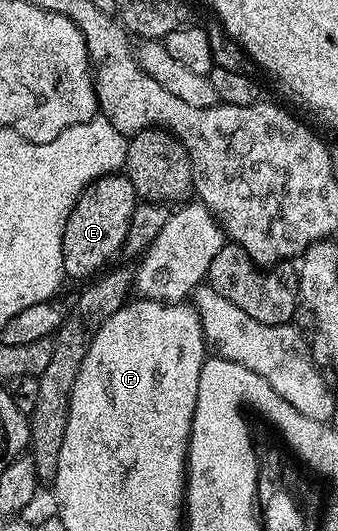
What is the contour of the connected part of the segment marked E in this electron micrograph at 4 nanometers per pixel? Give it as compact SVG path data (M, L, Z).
M124 174L100 176L96 182L86 186L75 202L63 230L63 266L66 277L74 276L81 281L96 277L110 263L108 260L124 249L131 218L138 203L135 186L131 186L128 176Z

